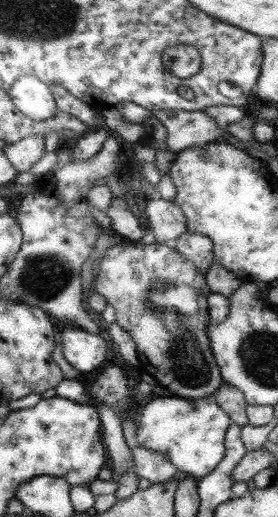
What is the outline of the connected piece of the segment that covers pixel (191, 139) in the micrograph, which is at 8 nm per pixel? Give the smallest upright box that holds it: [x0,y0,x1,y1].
[152,110,220,156]

